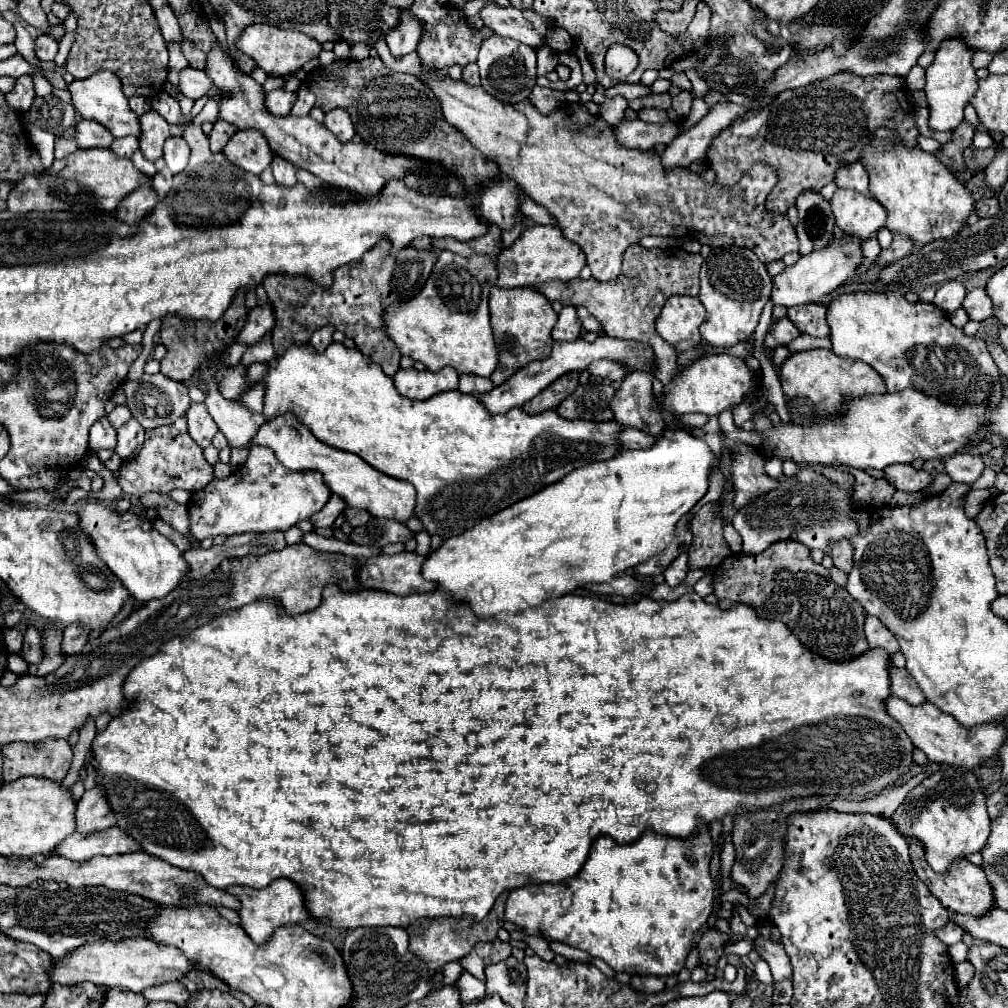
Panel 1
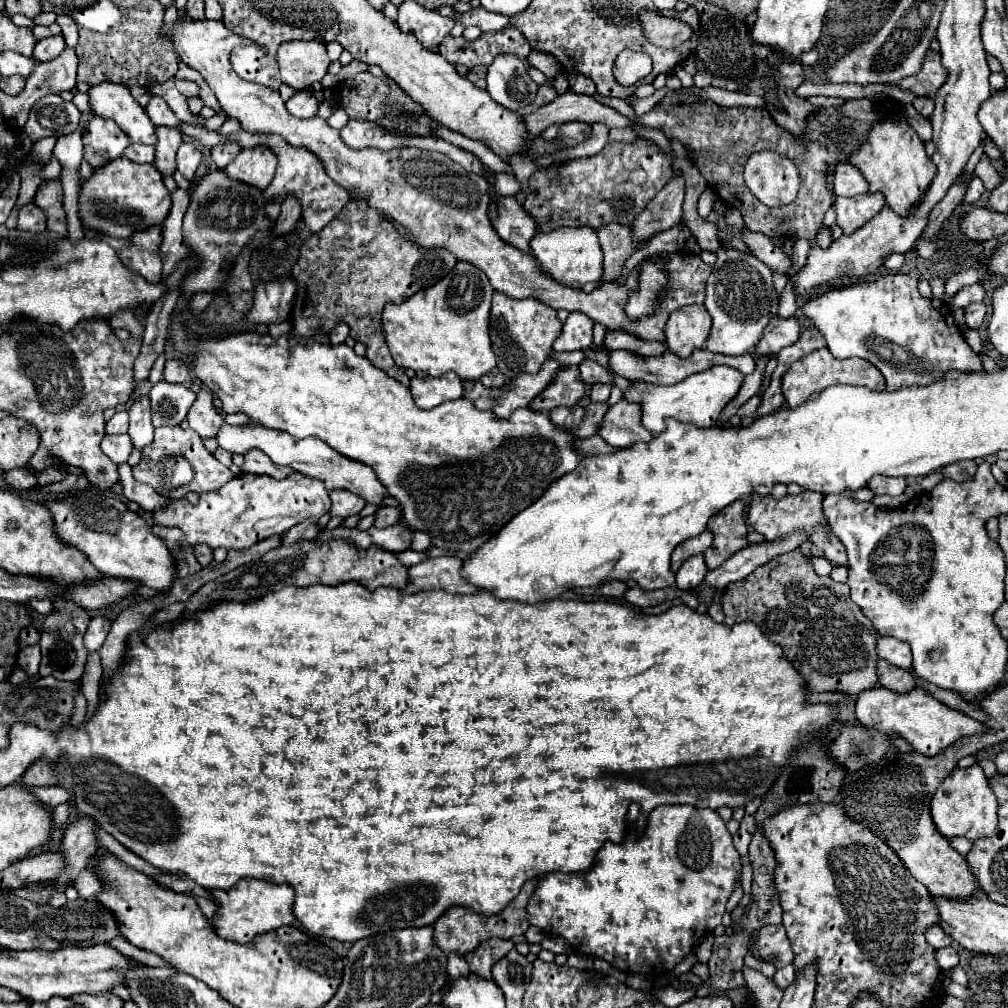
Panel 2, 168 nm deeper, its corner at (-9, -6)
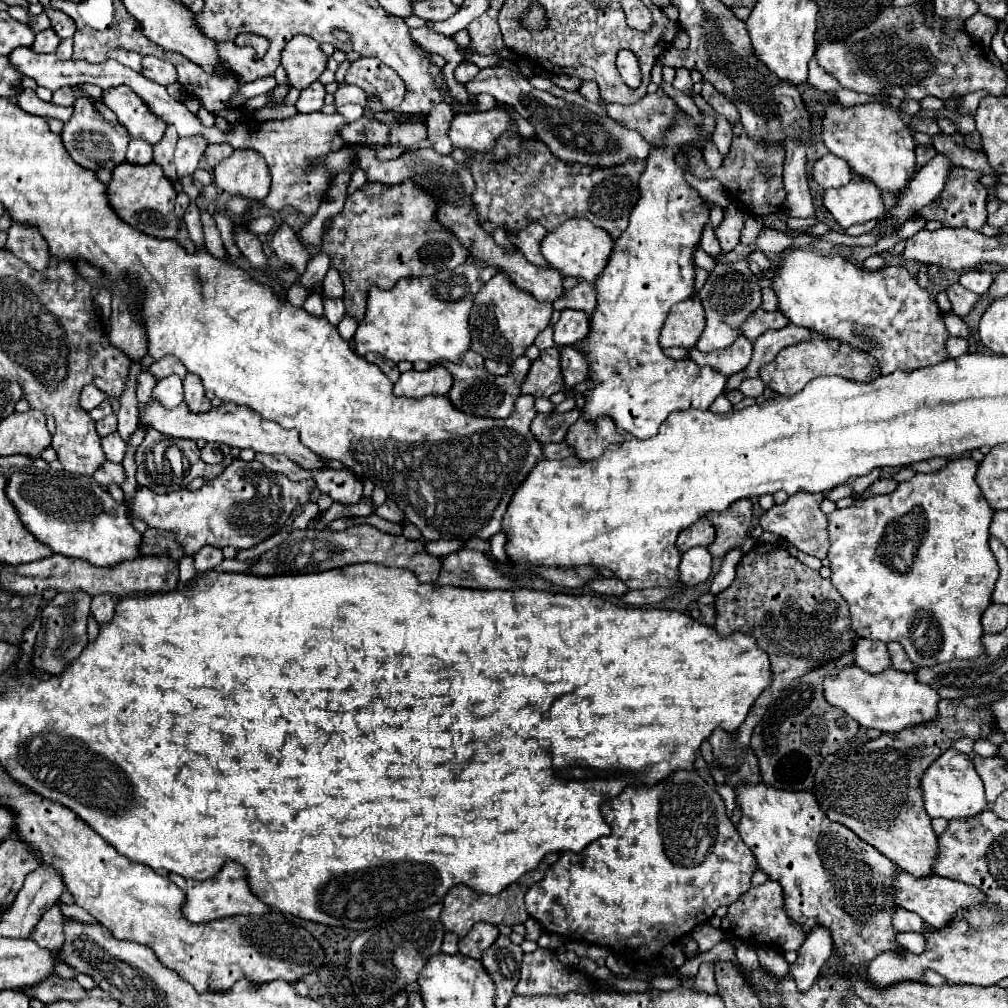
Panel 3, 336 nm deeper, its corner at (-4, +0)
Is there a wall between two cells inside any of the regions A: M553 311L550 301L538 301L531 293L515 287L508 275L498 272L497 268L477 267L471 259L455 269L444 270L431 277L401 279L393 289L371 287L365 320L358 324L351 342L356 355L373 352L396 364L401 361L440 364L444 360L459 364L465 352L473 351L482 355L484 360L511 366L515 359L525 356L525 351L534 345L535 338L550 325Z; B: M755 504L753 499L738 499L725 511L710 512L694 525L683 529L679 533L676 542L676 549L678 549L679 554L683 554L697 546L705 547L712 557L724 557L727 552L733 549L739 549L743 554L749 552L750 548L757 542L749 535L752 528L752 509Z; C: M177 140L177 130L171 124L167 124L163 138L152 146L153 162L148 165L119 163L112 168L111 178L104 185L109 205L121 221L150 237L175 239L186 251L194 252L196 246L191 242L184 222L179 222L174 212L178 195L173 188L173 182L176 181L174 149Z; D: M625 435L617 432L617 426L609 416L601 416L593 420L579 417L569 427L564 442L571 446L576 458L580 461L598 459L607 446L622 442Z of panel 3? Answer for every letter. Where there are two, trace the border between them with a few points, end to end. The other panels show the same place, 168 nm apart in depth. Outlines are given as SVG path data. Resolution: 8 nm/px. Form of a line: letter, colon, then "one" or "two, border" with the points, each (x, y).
A: two, border (497, 272), (473, 296), (468, 316), (470, 350)
B: two, border (706, 515), (714, 529), (714, 538), (706, 548)
C: two, border (153, 162), (162, 169), (162, 172), (172, 182)
D: one

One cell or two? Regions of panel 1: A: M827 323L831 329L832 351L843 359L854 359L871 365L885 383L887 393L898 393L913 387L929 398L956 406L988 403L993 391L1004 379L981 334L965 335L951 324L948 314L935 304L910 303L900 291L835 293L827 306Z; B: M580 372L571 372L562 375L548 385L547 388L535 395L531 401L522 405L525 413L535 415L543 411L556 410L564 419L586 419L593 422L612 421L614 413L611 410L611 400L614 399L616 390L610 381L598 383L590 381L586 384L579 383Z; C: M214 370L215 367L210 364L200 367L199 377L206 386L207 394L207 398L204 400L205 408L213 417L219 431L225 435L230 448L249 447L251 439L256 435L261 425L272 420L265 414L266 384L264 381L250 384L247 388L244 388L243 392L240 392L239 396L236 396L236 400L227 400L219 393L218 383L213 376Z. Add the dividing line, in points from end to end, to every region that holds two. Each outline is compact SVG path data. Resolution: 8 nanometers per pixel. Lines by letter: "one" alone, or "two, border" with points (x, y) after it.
A: one
B: two, border (580, 384), (556, 407), (556, 410)
C: two, border (235, 402), (252, 413), (264, 413)

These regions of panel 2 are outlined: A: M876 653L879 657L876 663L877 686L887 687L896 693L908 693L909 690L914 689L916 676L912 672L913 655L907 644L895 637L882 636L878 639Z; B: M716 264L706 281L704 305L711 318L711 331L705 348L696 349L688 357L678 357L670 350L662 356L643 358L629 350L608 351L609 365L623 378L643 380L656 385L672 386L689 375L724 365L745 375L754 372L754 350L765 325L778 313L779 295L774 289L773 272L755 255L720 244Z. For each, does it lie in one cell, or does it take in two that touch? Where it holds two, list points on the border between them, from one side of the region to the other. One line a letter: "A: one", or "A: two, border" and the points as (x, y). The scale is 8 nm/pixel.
A: two, border (879, 659), (883, 658), (897, 667), (911, 670)
B: two, border (705, 347), (710, 352), (721, 354), (734, 355), (748, 351), (753, 353)

